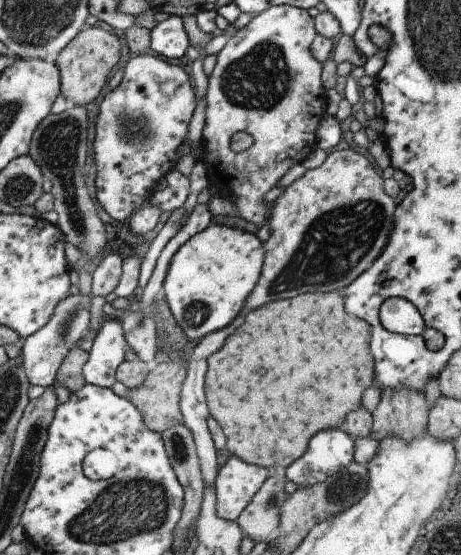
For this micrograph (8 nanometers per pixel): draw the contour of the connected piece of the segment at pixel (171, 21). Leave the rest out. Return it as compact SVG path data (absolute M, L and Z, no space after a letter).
M169 16L161 20L150 31L149 47L153 53L169 59L179 59L187 46L187 34L183 30L179 16Z

